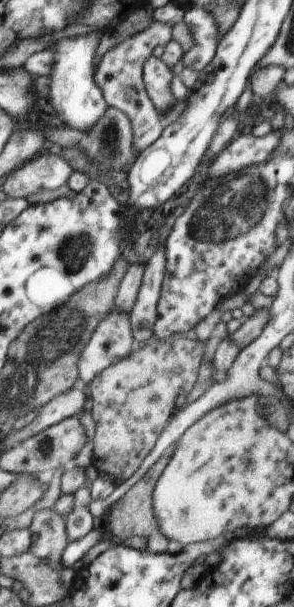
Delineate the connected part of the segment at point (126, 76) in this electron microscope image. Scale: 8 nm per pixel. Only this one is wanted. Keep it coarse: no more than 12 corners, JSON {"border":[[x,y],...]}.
{"border":[[149,27],[107,51],[95,83],[129,117],[135,157],[166,126],[147,94],[143,65],[172,28]]}

